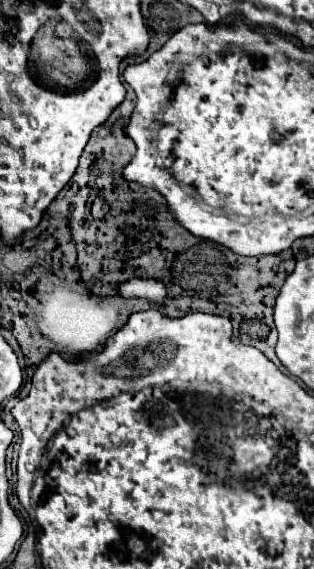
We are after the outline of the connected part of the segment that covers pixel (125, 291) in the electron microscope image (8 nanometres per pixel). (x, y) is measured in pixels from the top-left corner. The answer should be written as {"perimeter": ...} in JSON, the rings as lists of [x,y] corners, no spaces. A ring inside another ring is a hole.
{"perimeter":[[[132,277],[128,281],[120,281],[116,285],[116,291],[120,297],[140,297],[140,299],[148,299],[156,305],[164,305],[164,301],[168,299],[168,285],[162,283],[160,279],[154,279],[154,277],[148,277],[148,279],[142,279],[142,277]]]}

